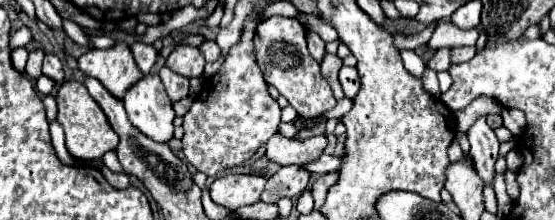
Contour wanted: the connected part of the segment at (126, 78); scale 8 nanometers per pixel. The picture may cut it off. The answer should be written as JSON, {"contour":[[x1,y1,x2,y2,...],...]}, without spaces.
{"contour":[[118,42,114,48,108,50,94,50,82,54,78,58,78,68,84,74,100,80,104,88,118,100,122,100,126,90,144,76,142,70,136,66,130,48,124,42]]}

